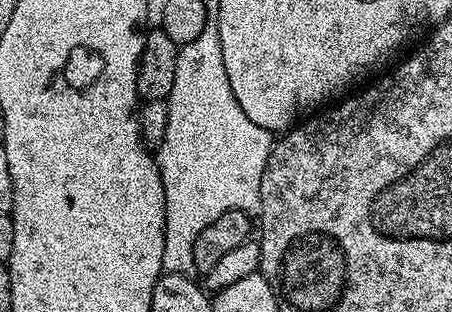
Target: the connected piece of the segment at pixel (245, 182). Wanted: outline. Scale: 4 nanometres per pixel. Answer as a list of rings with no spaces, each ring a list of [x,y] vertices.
[[[215,22],[207,23],[203,33],[180,47],[177,74],[166,104],[168,125],[163,141],[157,145],[157,174],[163,183],[163,272],[194,277],[193,242],[197,234],[229,210],[258,209],[261,178],[273,147],[273,136],[251,121],[245,110],[241,110],[241,102],[233,98],[233,86],[229,86],[229,74],[225,74],[225,58],[221,54],[219,26]]]

